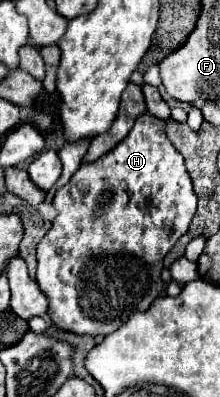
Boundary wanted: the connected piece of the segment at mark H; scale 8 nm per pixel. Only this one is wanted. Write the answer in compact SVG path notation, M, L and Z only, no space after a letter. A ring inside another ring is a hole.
M144 113L108 155L100 157L96 163L82 163L72 179L56 191L52 205L58 217L38 245L36 273L36 283L48 299L50 323L76 335L104 337L124 325L130 315L146 311L164 291L164 281L158 279L164 269L162 261L188 231L196 213L196 195L184 157L166 135L166 121Z

